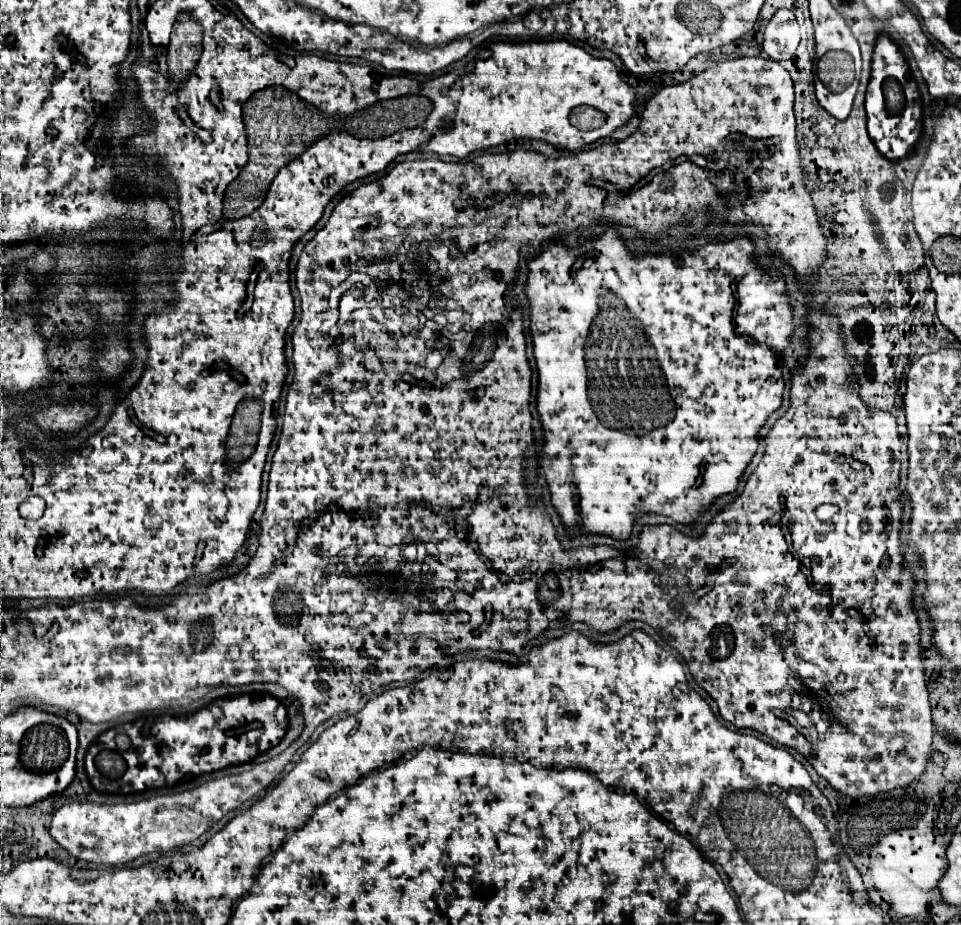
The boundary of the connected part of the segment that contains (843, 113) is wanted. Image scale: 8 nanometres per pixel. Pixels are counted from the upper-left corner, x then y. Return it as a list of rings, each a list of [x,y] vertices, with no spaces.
[[[854,82],[850,88],[846,88],[844,92],[840,94],[834,94],[834,92],[828,92],[822,84],[816,86],[816,98],[820,102],[820,106],[830,112],[834,118],[838,120],[846,120],[850,110],[852,110],[852,100],[854,100],[854,94],[858,90],[858,82]]]

